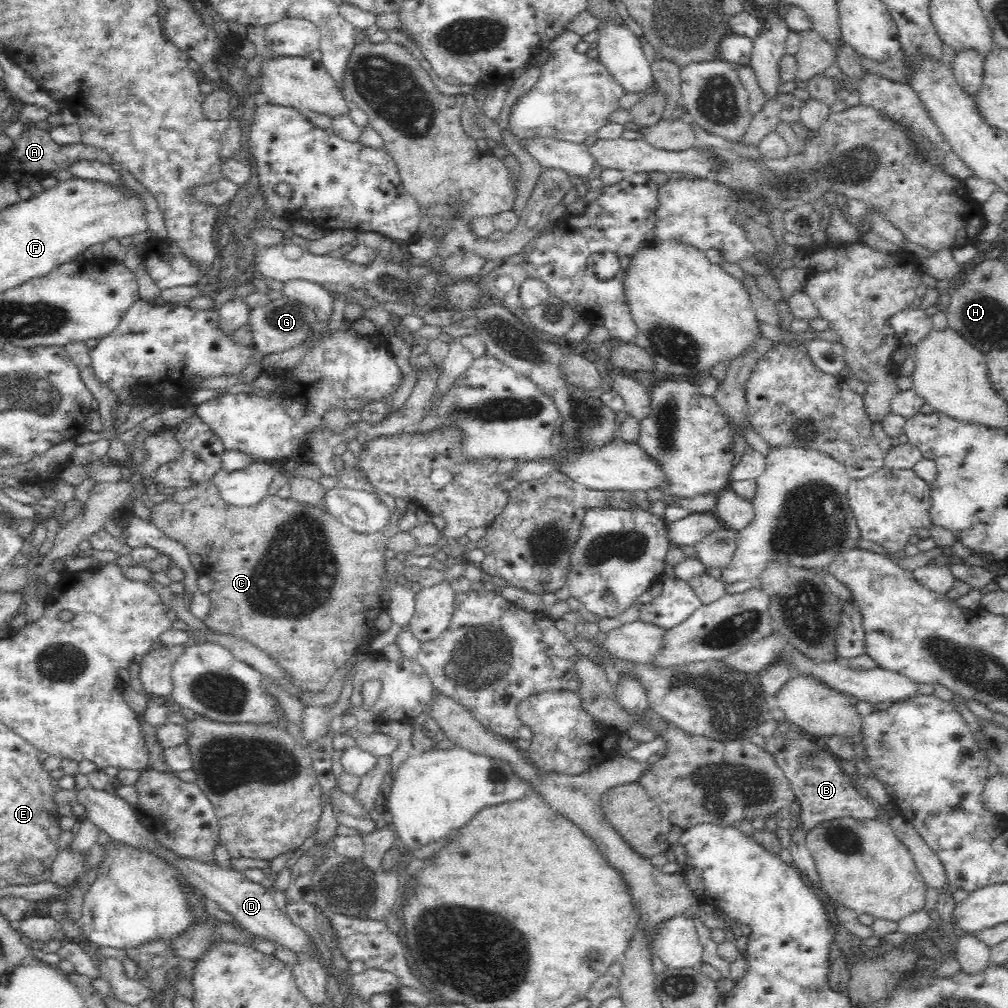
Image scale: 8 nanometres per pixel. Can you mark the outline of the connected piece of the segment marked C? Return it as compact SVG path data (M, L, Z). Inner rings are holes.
M212 479L203 480L188 486L188 488L178 489L170 498L165 498L164 502L158 502L150 506L150 520L166 535L168 538L179 542L188 550L189 553L196 553L202 557L201 573L206 574L213 581L213 588L207 594L209 598L209 611L203 618L203 623L210 631L218 631L229 635L234 635L240 639L246 639L262 651L268 653L272 659L278 661L278 664L284 667L290 675L300 679L302 687L307 691L321 691L330 680L331 676L342 668L352 656L358 655L366 650L368 638L376 628L356 628L356 618L354 614L358 612L368 612L370 608L378 608L378 594L385 595L385 584L388 580L388 574L385 570L387 558L385 551L387 549L387 540L391 534L396 534L398 529L398 518L400 516L398 508L394 508L394 514L390 515L390 522L387 524L386 531L376 531L373 533L356 532L354 529L342 524L334 515L321 510L319 507L304 505L295 502L291 497L282 498L276 495L268 495L266 500L261 501L255 508L247 506L233 506L227 504L222 498L218 484Z

